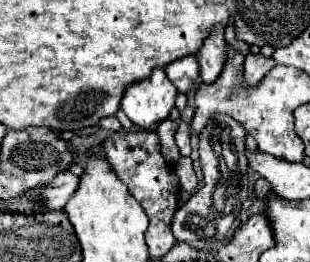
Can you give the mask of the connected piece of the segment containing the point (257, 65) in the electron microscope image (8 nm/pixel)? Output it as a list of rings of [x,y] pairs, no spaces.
[[[248,54],[244,62],[244,78],[248,86],[256,86],[272,68],[276,62],[272,58],[264,58],[262,54]]]

